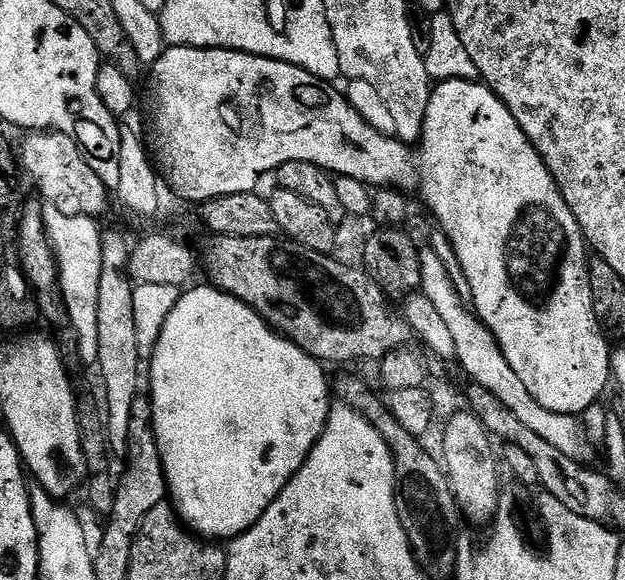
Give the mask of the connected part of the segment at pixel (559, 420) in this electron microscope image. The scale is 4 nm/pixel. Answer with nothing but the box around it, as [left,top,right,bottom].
[420,251,592,458]

